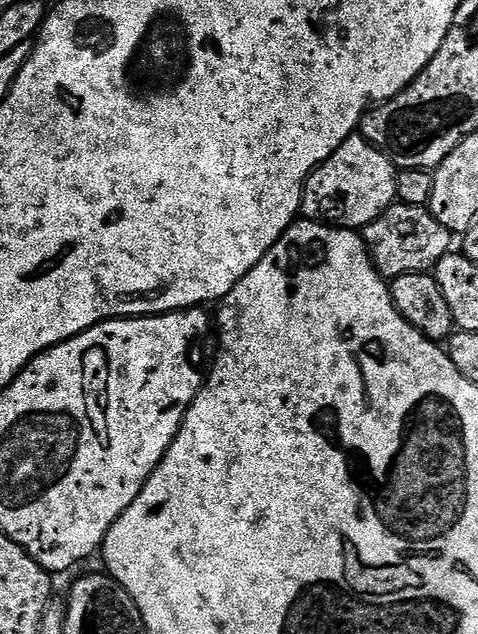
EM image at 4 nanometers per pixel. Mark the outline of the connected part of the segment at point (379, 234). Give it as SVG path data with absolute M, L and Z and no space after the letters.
M398 202L383 211L372 224L366 224L361 229L361 235L367 244L367 253L375 263L375 269L384 278L431 272L453 248L453 233L441 226L430 210Z

